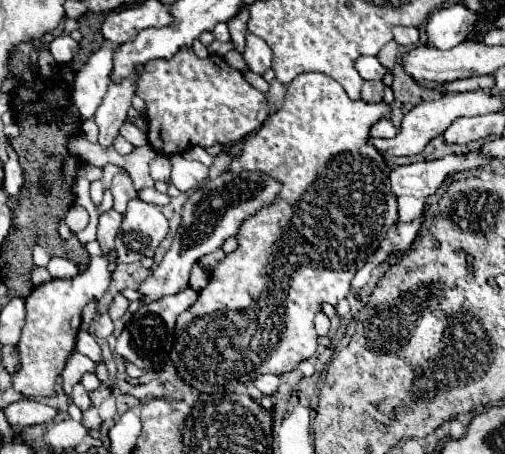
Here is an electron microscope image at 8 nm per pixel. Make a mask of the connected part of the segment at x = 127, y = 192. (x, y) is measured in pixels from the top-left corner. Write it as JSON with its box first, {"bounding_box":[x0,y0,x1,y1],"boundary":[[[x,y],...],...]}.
{"bounding_box":[111,168,137,214],"boundary":[[[125,168],[113,178],[111,194],[113,194],[113,198],[115,198],[113,208],[115,208],[119,214],[123,214],[125,208],[127,208],[127,202],[137,196],[137,192],[135,192],[135,188],[133,188],[133,180],[131,180],[129,172],[125,172]]]}

